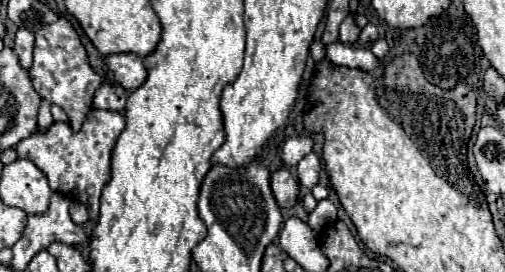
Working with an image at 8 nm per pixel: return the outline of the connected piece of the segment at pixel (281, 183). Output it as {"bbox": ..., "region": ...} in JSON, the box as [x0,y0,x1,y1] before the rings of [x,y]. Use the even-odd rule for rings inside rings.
{"bbox":[271,168,299,208],"region":[[[279,168],[271,174],[271,190],[281,208],[291,208],[299,200],[299,182],[289,168]]]}

